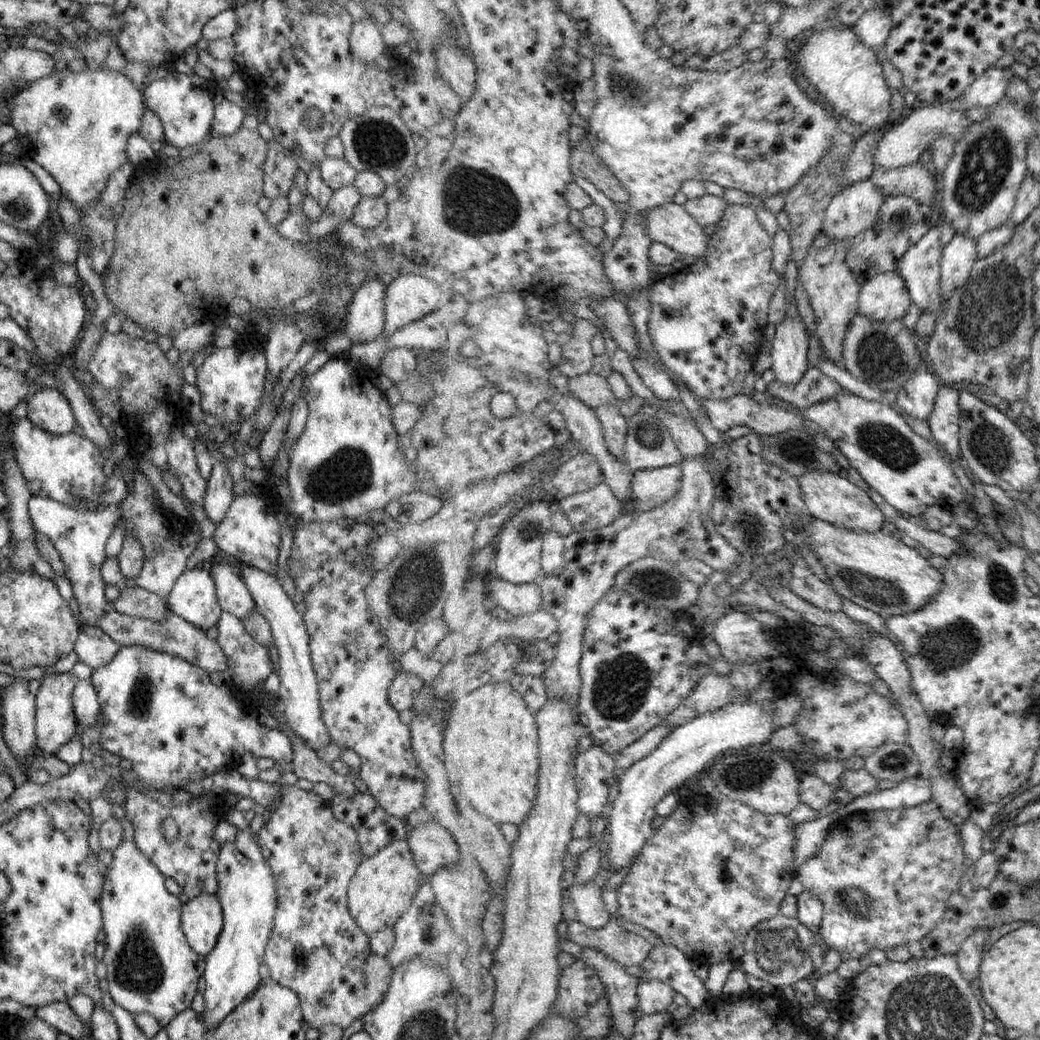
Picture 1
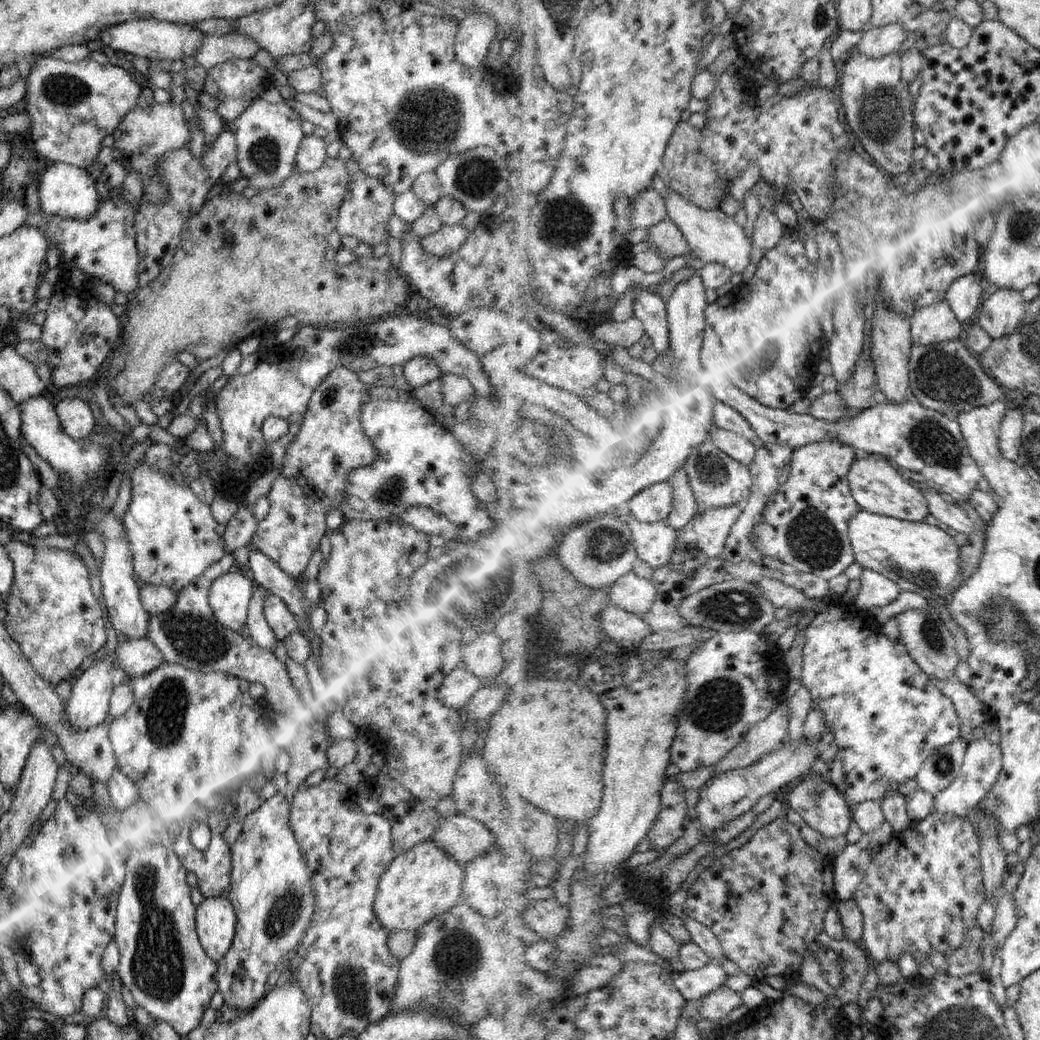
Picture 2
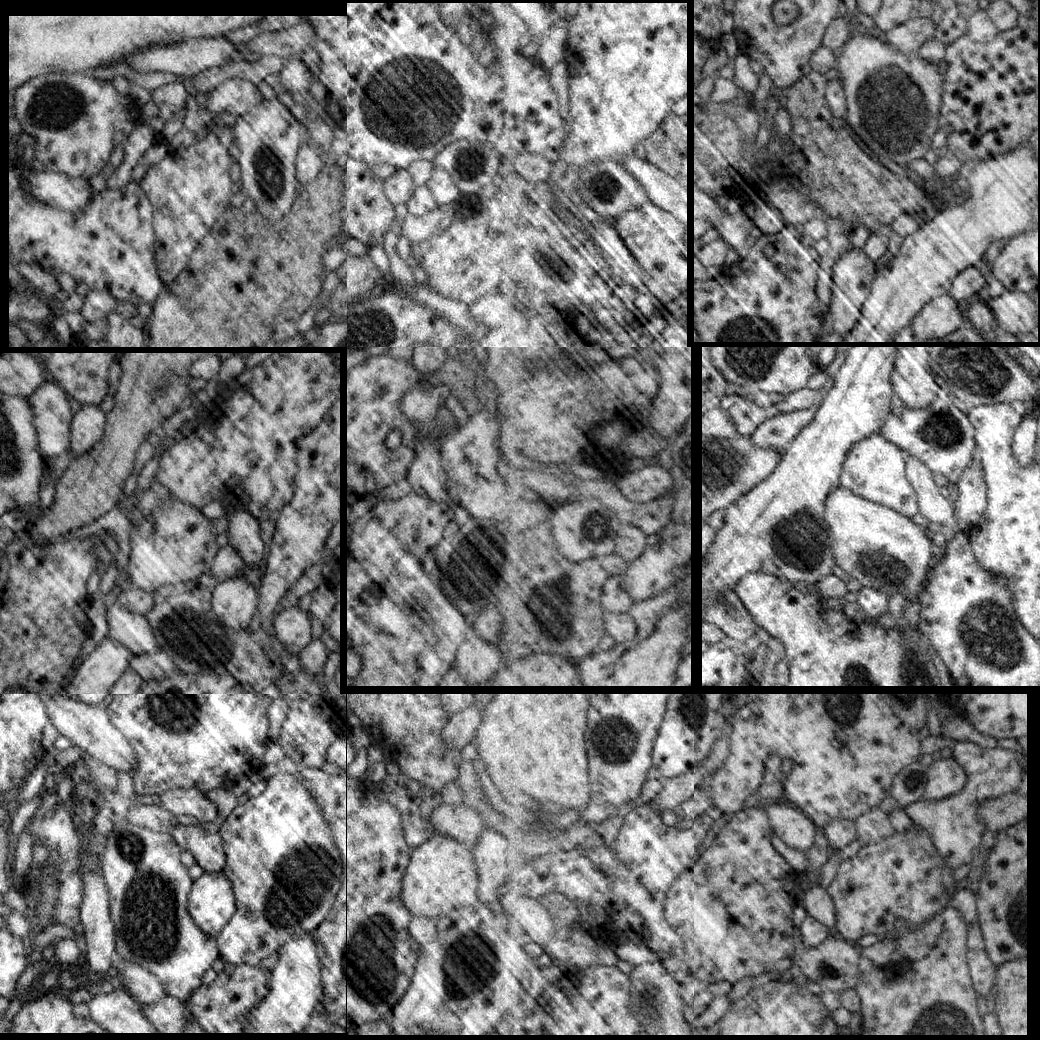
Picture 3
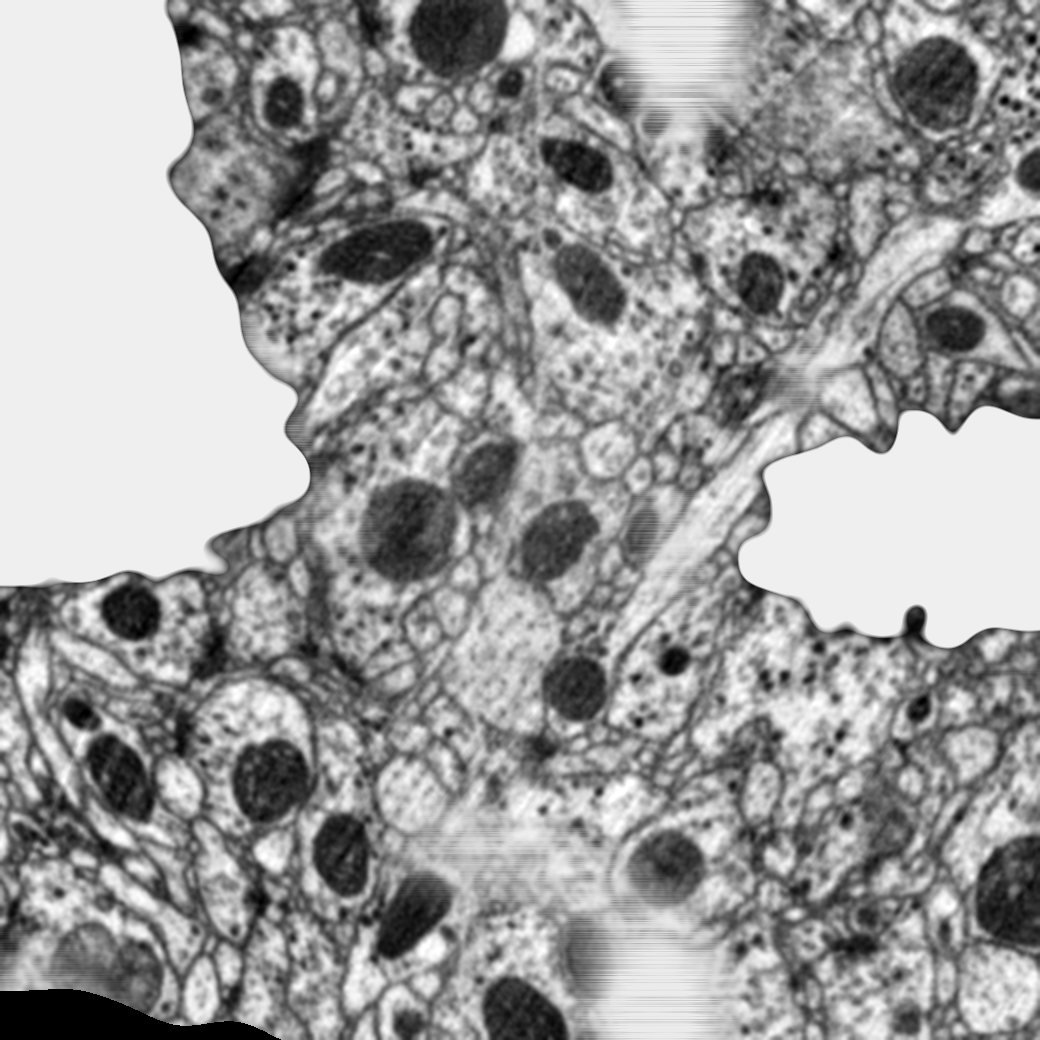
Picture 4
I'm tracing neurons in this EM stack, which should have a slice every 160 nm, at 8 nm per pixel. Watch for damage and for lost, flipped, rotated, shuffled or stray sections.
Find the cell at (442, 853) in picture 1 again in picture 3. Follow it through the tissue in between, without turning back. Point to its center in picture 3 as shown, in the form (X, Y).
(460, 822)

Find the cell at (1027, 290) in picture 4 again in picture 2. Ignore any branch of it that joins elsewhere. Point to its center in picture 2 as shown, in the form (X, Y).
(1005, 312)

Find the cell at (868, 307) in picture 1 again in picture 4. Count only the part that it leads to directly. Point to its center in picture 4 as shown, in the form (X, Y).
(922, 293)

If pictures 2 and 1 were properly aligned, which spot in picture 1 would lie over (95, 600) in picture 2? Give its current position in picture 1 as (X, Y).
(61, 602)

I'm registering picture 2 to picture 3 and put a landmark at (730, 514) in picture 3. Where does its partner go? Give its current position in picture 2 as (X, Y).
(740, 520)

